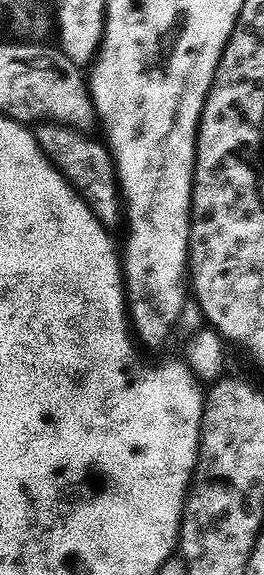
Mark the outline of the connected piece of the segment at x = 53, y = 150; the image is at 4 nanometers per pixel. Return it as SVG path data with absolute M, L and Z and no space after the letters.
M43 125L34 132L39 148L47 154L47 158L62 173L64 179L75 188L78 195L89 205L91 212L98 217L104 228L112 229L125 215L125 203L121 198L119 172L114 158L102 142L97 143L86 134L58 125Z

